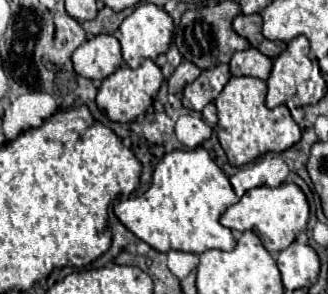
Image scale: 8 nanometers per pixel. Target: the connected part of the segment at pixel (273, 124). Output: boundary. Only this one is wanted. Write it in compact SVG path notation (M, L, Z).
M233 76L223 88L223 92L219 94L219 98L215 100L217 116L219 116L215 132L231 166L239 168L267 152L279 154L301 140L301 128L293 122L287 106L277 106L269 110L265 106L265 94L267 94L267 86L263 80L251 76L243 76L243 78Z

